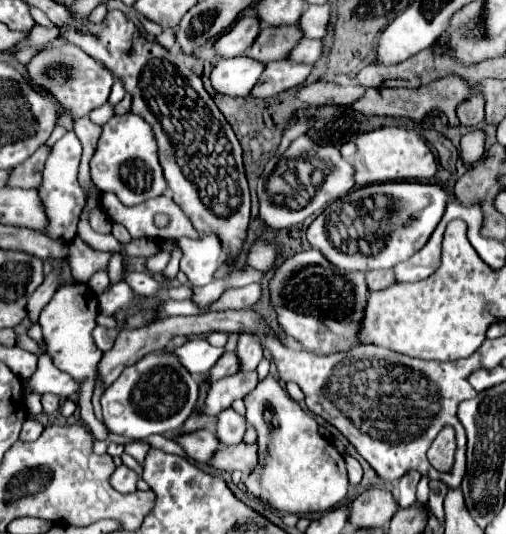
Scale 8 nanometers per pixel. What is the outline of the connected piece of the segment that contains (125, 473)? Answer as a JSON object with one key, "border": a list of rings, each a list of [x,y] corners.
{"border":[[[119,466],[111,476],[111,486],[119,492],[135,492],[137,480],[139,480],[139,476],[133,470],[129,470],[127,466]]]}

